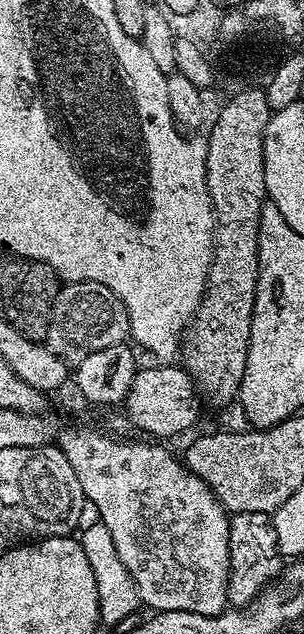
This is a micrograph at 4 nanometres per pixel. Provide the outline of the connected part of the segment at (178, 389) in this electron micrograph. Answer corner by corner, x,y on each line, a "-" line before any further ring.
163,363
158,367
160,369
140,368
136,372
125,402
125,416
128,422
134,428
136,425
141,432
148,433
143,435
151,439
175,437
178,433
193,428
195,420
199,417
199,405
201,406
195,383
186,369
171,363

